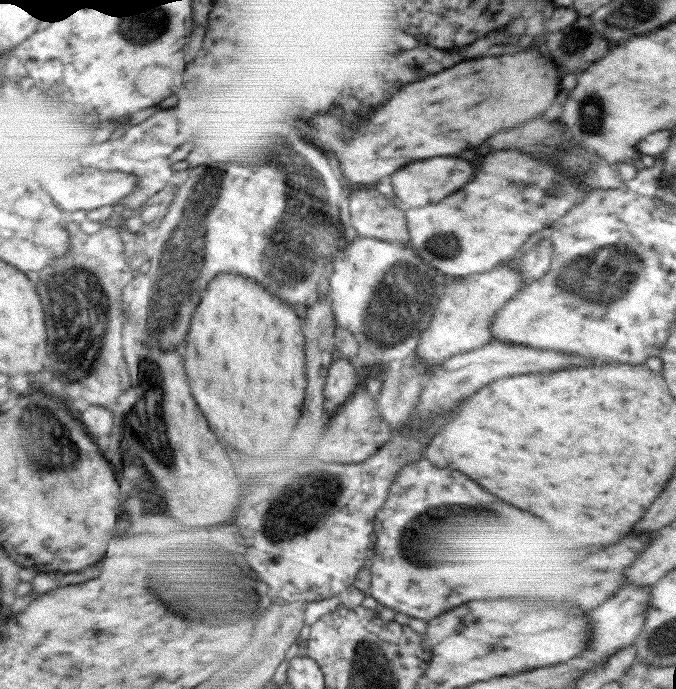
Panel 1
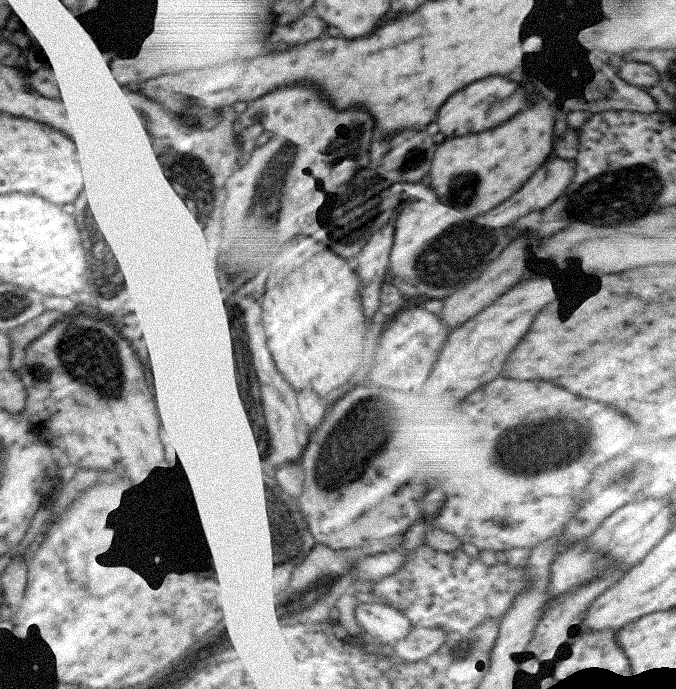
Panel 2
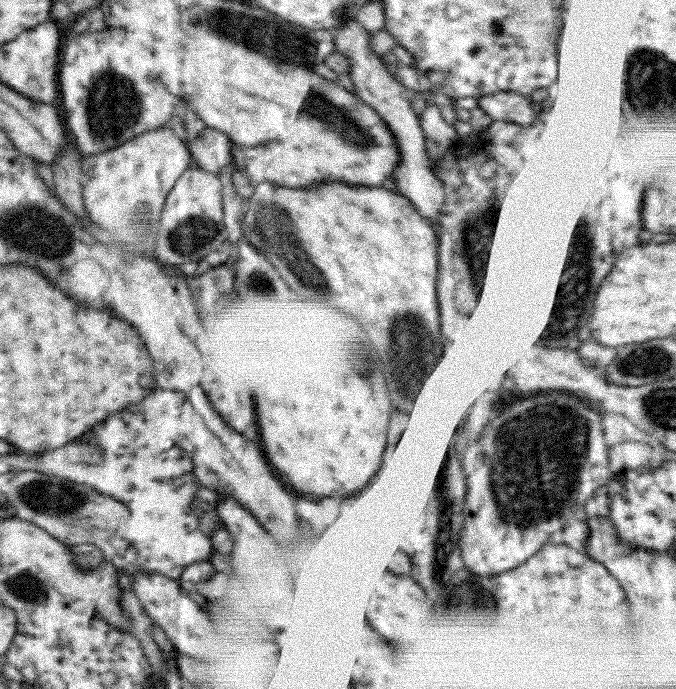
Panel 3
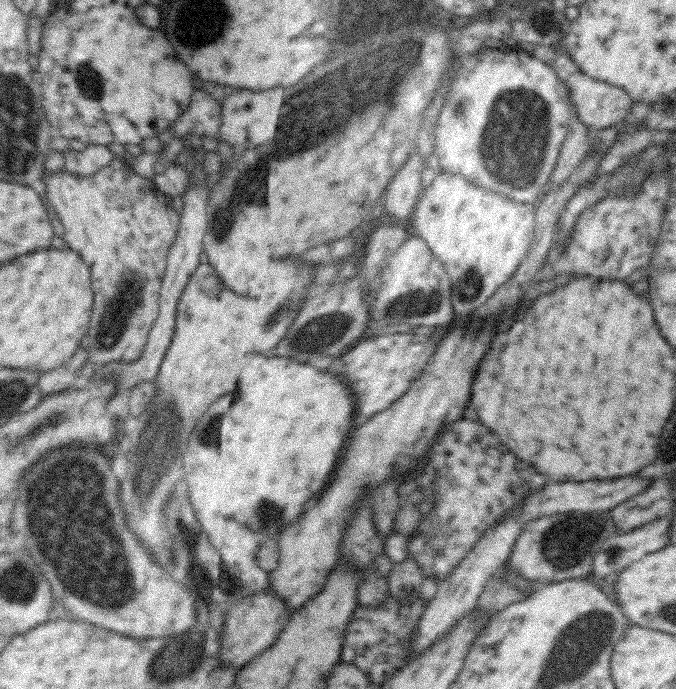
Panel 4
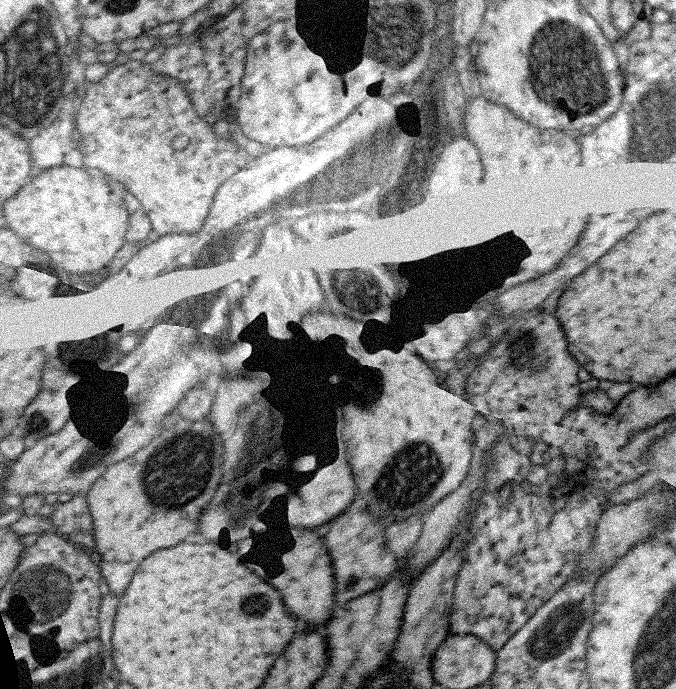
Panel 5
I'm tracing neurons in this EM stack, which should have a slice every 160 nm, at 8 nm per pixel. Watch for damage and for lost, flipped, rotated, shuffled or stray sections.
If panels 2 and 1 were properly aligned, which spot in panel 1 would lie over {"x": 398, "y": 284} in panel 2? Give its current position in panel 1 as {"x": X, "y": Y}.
{"x": 342, "y": 343}

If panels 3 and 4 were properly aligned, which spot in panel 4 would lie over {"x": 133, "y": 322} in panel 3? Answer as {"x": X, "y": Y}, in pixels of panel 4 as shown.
{"x": 491, "y": 359}

